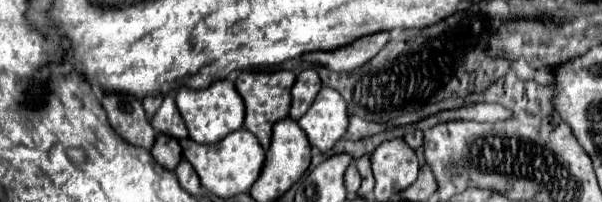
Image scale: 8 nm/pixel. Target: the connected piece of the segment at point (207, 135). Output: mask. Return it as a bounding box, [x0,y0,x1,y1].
[177,79,243,143]

